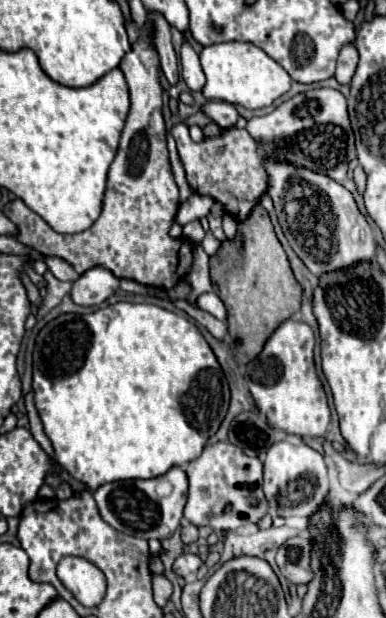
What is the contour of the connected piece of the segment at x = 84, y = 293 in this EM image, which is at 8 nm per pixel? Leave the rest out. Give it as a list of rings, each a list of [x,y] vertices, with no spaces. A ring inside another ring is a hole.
[[[102,266],[86,270],[74,284],[72,284],[72,300],[80,306],[98,306],[108,300],[118,290],[120,280]]]

